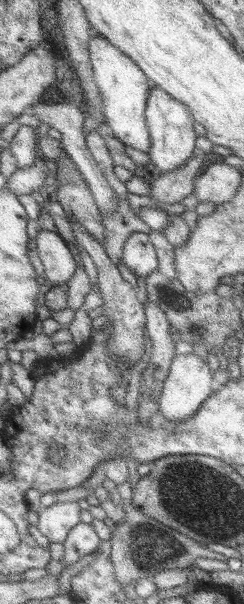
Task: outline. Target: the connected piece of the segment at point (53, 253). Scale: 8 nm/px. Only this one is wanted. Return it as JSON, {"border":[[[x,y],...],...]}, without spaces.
{"border":[[[41,230],[35,237],[35,250],[43,262],[45,279],[52,287],[67,284],[78,269],[77,261],[69,249],[68,243],[61,238],[61,234]]]}

